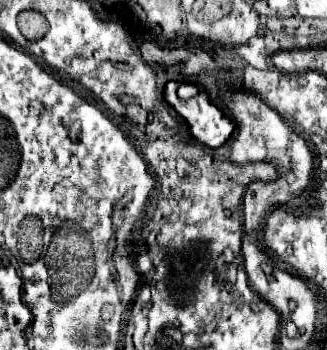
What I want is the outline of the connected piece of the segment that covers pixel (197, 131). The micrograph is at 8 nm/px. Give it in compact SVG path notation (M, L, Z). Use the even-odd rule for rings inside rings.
M169 82L165 86L165 100L179 112L179 116L187 122L189 134L209 146L209 148L219 148L223 146L231 132L235 130L235 124L215 106L209 102L209 96L205 92L199 92L187 100L181 100L177 96L177 82Z

